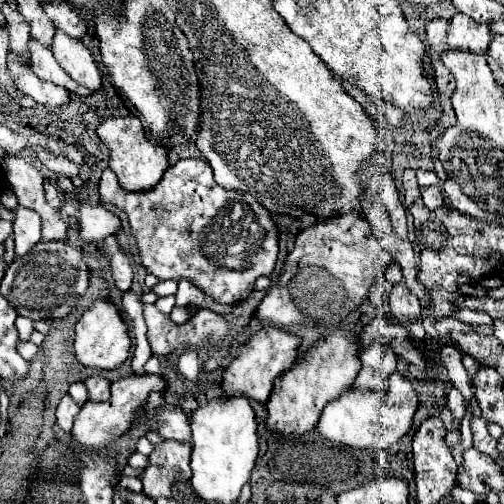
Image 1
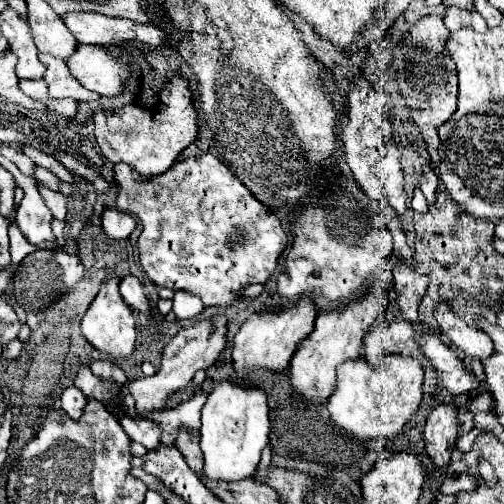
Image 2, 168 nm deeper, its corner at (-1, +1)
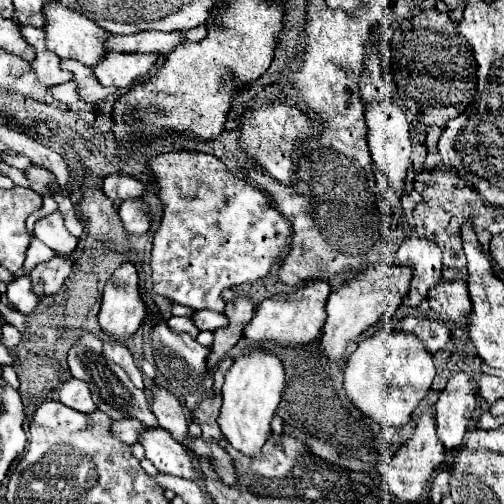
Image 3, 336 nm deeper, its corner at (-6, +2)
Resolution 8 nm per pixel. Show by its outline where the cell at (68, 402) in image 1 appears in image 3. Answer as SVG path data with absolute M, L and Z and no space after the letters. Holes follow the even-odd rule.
M70 378L70 380L66 380L62 384L60 402L66 404L68 408L84 412L84 414L90 414L90 412L96 410L96 404L92 400L90 388L82 380L76 380L76 378Z

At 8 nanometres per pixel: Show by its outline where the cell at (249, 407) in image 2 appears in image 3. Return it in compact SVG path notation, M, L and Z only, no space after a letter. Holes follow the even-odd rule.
M250 350L248 354L240 356L234 366L226 372L226 382L222 386L224 404L218 424L230 446L234 446L246 456L260 454L260 448L268 440L270 422L282 396L284 378L286 374L282 360L270 350Z

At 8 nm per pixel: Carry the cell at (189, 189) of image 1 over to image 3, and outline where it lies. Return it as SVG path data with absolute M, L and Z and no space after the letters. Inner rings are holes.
M190 150L168 152L154 158L148 168L154 172L156 184L160 188L158 196L164 202L164 216L154 236L150 262L154 292L194 310L208 308L214 312L222 312L224 302L220 298L220 292L224 288L264 278L272 262L280 258L292 234L288 220L272 208L270 198L262 190L256 190L246 180L234 176L226 168L226 164L212 154Z

